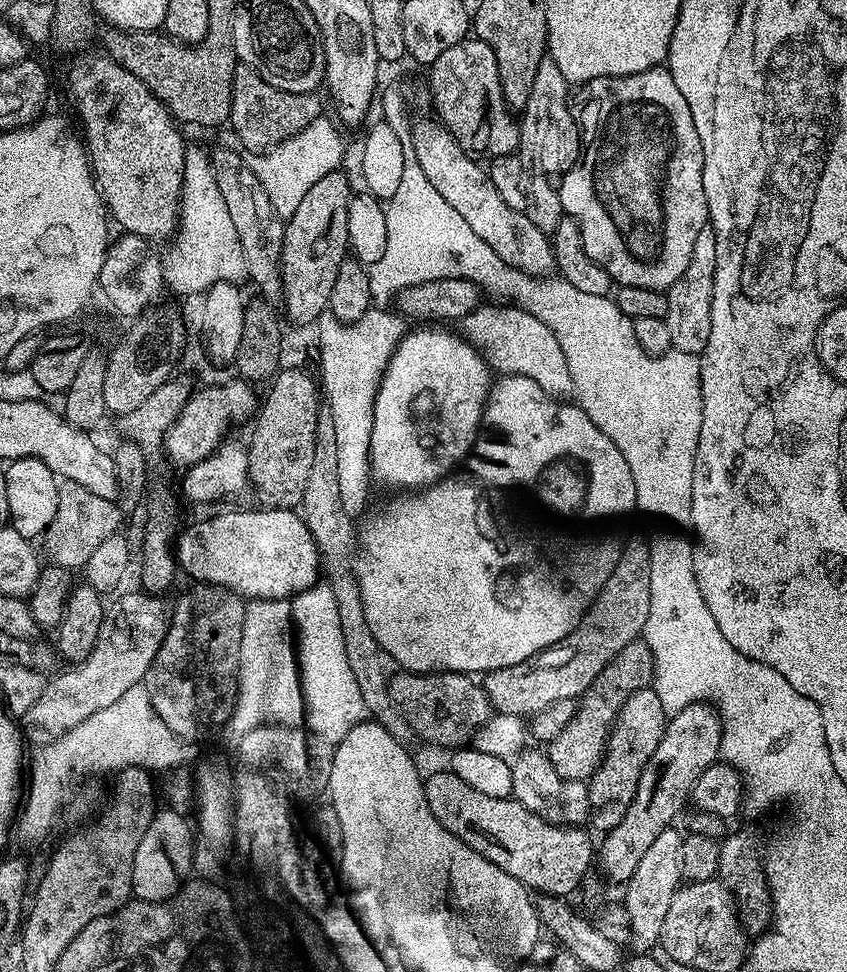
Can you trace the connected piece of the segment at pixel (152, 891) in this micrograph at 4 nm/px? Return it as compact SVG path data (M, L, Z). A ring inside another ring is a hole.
M157 811L150 826L146 826L146 834L142 834L142 842L138 842L138 854L134 854L132 867L132 883L137 900L159 902L175 896L181 885L189 879L188 871L193 871L193 831L188 830L188 824L181 813L167 811Z

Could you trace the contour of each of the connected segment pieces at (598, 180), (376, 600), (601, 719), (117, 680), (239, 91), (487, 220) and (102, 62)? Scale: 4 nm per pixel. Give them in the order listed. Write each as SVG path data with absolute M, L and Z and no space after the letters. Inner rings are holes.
M664 66L625 76L594 78L586 81L579 92L582 99L588 100L584 104L584 109L578 112L578 123L582 129L580 161L561 180L558 180L564 215L578 226L578 230L582 234L582 246L586 246L586 254L590 254L590 258L594 262L598 262L598 266L602 266L602 270L606 270L606 274L610 274L613 282L617 285L646 286L646 290L663 292L670 286L674 286L674 282L678 282L678 278L682 278L686 266L690 266L690 254L694 254L694 242L698 238L699 232L703 228L709 227L710 224L706 190L702 186L704 151L694 122L694 114L690 114L690 102L686 102L686 94L682 94L682 90L678 90L674 78Z
M501 375L489 390L482 435L477 439L474 454L463 461L462 467L437 484L397 496L400 497L390 501L385 508L376 508L373 512L371 509L363 517L364 525L359 525L356 581L370 634L374 634L378 646L390 654L393 665L405 672L493 672L502 670L502 666L526 662L526 658L566 638L580 625L606 578L610 578L610 570L614 570L622 547L620 527L636 508L634 478L630 466L626 466L626 458L622 458L622 450L618 450L618 446L614 446L614 442L610 442L610 438L606 438L606 434L602 434L602 430L598 430L575 403L552 399L530 378L514 375Z
M641 638L630 642L630 646L623 648L604 667L602 674L598 674L598 678L594 678L594 682L590 682L587 690L578 697L576 713L574 718L570 718L570 723L566 725L566 730L562 730L556 738L547 741L546 744L550 763L553 764L554 770L558 770L558 774L563 780L591 780L592 775L596 773L597 766L600 764L600 759L604 757L604 749L608 746L608 736L612 732L614 722L618 718L618 710L622 710L626 698L630 698L630 694L634 694L634 690L642 690L651 685L653 670L654 654L650 654L650 646L646 646L646 642Z
M143 590L128 592L125 596L117 595L113 604L109 603L104 610L104 621L98 630L98 642L94 642L94 650L86 659L75 666L69 667L69 672L60 672L56 677L45 683L38 702L30 706L30 710L22 717L22 732L33 745L39 746L50 740L57 740L62 734L66 734L78 726L78 722L84 722L90 718L90 714L96 714L98 710L106 710L113 702L118 702L126 690L137 687L143 681L146 670L150 668L150 662L158 654L162 642L166 638L168 629L169 605L164 605L165 597L160 594L149 594Z
M237 63L232 79L232 115L230 128L253 153L259 154L269 146L280 144L294 134L306 130L310 122L322 115L319 95L311 92L287 92L269 82L253 65Z
M413 123L410 147L430 186L434 186L434 190L438 190L438 194L466 218L470 230L474 230L474 234L478 234L478 238L482 238L482 242L486 242L504 262L531 276L547 276L555 269L556 259L549 233L538 230L538 226L530 222L527 211L510 210L510 206L502 202L494 182L490 182L487 171L476 161L479 159L465 152L443 124Z
M76 54L71 57L70 63L72 65L68 68L68 92L72 95L72 104L76 107L77 114L80 115L81 126L84 127L82 140L86 145L92 174L96 178L96 187L100 190L100 197L104 200L105 209L115 223L117 220L121 224L121 229L124 232L133 232L153 242L164 240L167 236L169 239L175 233L180 222L180 195L184 189L184 153L186 151L184 136L179 132L181 129L167 106L151 92L146 86L146 82L142 82L142 78L134 78L134 74L130 74L130 70L126 70L117 60L111 59L107 55L92 55Z

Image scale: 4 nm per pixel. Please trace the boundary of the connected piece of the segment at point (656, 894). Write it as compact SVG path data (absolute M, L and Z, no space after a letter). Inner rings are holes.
M679 827L662 830L662 834L658 834L656 841L646 849L646 855L642 862L638 862L632 877L623 885L622 906L628 911L628 924L632 928L630 948L633 948L633 953L651 953L652 947L655 949L660 943L662 925L666 922L670 901L674 899L674 894L684 880L683 849L684 836Z

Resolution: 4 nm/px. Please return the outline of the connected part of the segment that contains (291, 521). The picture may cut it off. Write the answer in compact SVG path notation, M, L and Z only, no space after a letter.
M257 507L257 512L220 512L217 516L212 516L209 520L200 520L197 524L192 524L188 529L181 531L174 541L174 551L176 554L176 562L181 573L184 572L188 576L193 576L193 581L203 582L205 584L215 584L217 588L224 588L228 592L243 598L245 601L253 600L281 600L287 596L298 594L302 590L312 587L317 583L318 577L321 575L320 551L316 548L314 538L310 534L310 530L304 524L299 511L290 508L265 508Z

